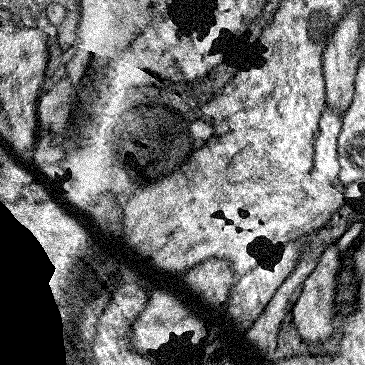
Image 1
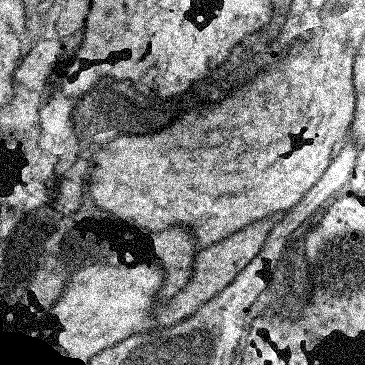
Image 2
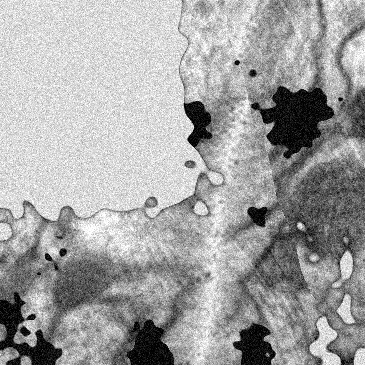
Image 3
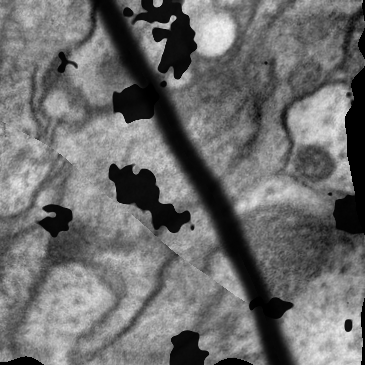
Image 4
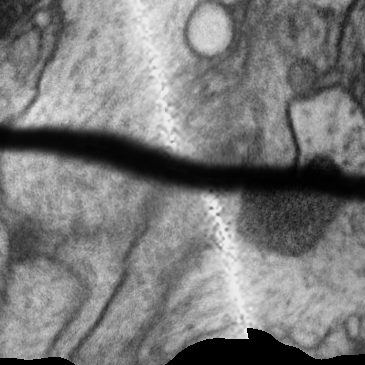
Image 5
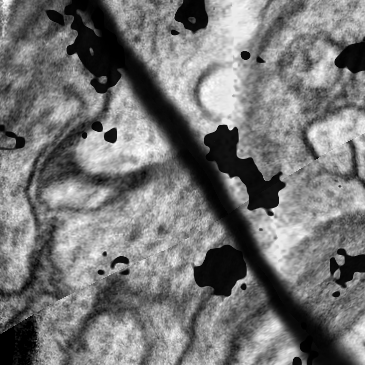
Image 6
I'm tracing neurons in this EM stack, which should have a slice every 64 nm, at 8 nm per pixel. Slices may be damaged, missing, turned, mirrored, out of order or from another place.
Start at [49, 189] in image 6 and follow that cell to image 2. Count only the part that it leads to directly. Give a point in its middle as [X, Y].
[58, 140]

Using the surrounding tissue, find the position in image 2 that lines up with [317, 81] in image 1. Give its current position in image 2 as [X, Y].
[348, 95]

